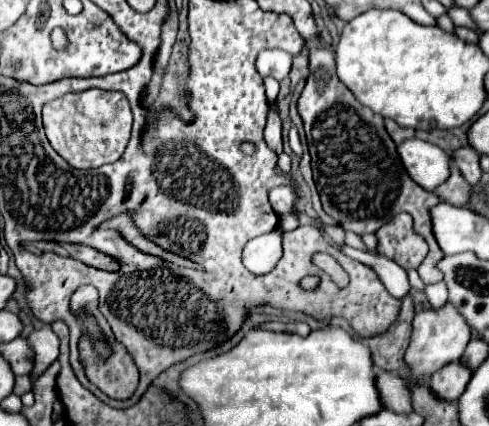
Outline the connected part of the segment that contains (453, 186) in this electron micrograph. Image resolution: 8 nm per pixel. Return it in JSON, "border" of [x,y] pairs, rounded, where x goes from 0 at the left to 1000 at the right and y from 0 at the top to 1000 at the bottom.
{"border":[[[926,369],[918,378],[918,392],[922,392],[922,411],[914,425],[906,425],[902,434],[894,434],[885,444],[885,453],[898,462],[898,472],[910,472],[910,477],[922,477],[922,481],[959,481],[959,467],[963,467],[963,434],[947,420],[947,411],[939,406]]]}

